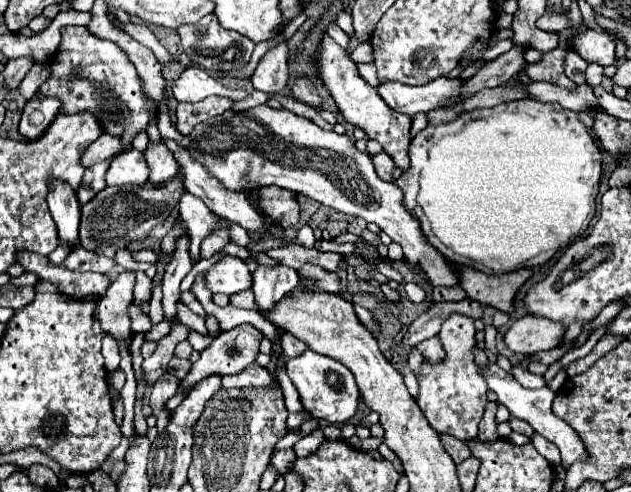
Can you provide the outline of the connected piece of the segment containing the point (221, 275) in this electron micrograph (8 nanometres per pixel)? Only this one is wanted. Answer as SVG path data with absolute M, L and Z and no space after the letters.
M221 254L219 260L203 274L203 280L211 292L221 292L227 296L251 288L253 282L245 260L231 254Z

